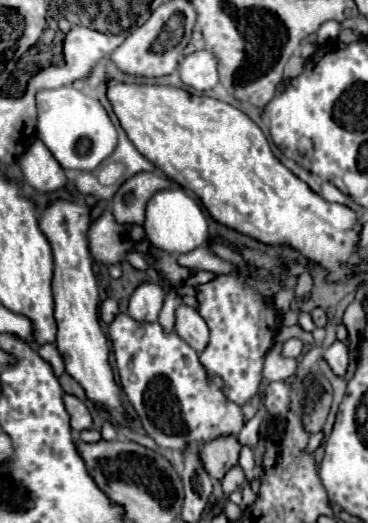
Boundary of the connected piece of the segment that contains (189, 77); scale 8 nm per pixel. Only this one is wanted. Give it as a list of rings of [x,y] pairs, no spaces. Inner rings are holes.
[[[198,50],[198,52],[192,52],[188,54],[180,64],[178,64],[178,74],[180,74],[180,80],[198,90],[198,92],[204,92],[204,90],[210,90],[218,84],[218,68],[216,68],[216,58],[206,52],[206,50]]]

